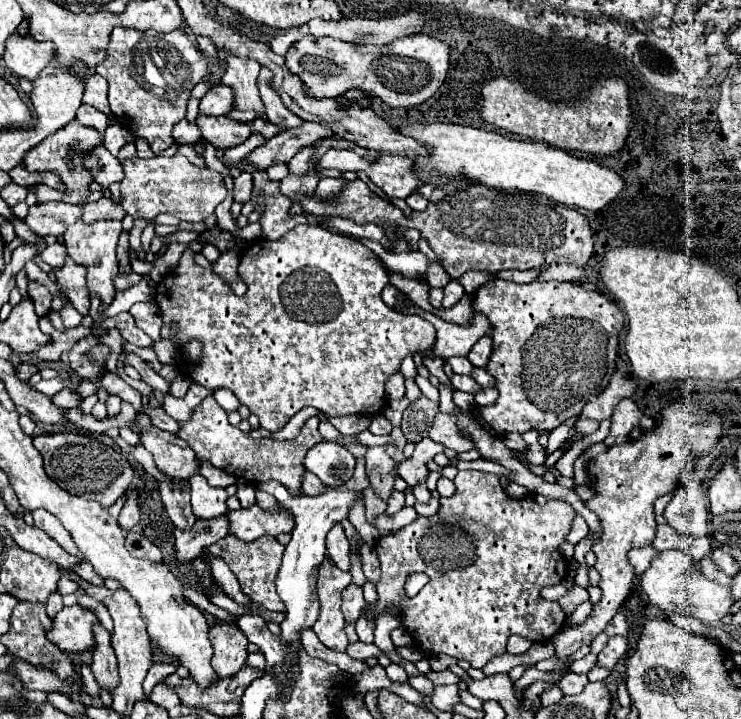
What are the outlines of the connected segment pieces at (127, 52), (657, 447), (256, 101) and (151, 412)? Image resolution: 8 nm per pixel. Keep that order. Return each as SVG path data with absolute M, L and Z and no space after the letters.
M116 27L112 31L108 57L106 61L96 69L98 75L102 75L108 81L108 102L109 107L116 119L126 123L134 135L144 137L154 153L160 153L168 149L174 143L172 129L176 123L180 123L186 117L186 103L190 99L190 93L196 83L208 73L210 59L202 55L198 45L188 39L184 31L174 33L154 33L154 31L138 31L138 29L124 29Z
M674 403L664 409L660 423L644 433L638 441L626 441L626 443L616 443L610 447L606 453L600 453L596 459L588 463L588 477L590 477L590 487L596 491L596 497L586 501L586 505L598 515L600 525L602 525L602 537L598 543L592 545L592 551L596 553L596 571L600 573L600 583L598 587L602 589L602 599L592 607L590 617L572 629L560 629L552 637L552 645L556 647L556 657L568 657L574 651L578 651L584 645L590 645L592 639L604 631L608 621L618 613L620 605L628 599L632 591L632 581L634 581L634 567L628 563L628 551L638 549L638 547L648 547L654 541L656 535L656 521L654 521L654 501L662 497L664 493L670 493L676 489L682 477L684 465L690 461L690 457L698 457L702 453L708 453L720 439L722 433L722 417L714 411L704 411L698 409L696 413L688 413L680 403Z
M228 53L226 55L226 73L222 77L222 83L234 87L236 109L240 109L240 111L252 109L252 111L262 113L262 119L266 119L264 105L260 101L258 87L256 87L258 71L260 71L258 61L242 59L242 57L236 57L236 55Z
M142 396L142 404L153 426L174 434L177 433L176 431L180 428L179 423L170 417L161 406L152 408L147 396Z

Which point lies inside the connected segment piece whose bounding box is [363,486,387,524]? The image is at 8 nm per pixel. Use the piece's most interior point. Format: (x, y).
(374, 506)

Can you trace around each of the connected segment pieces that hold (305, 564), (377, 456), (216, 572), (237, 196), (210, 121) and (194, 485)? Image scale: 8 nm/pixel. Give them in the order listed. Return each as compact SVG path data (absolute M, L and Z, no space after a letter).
M264 481L264 483L254 483L256 489L266 491L270 495L276 497L276 501L288 509L294 515L296 527L292 531L292 541L288 543L286 551L284 551L284 559L282 559L282 567L278 573L278 581L276 581L276 589L280 599L286 605L286 621L282 623L282 639L286 643L298 645L300 643L300 631L308 629L314 625L316 617L318 617L318 597L316 597L316 577L318 577L318 567L324 561L326 555L326 535L330 531L330 527L338 521L342 521L346 517L348 505L356 499L362 497L362 493L352 493L352 491L344 491L344 489L332 489L328 493L322 493L318 497L290 497L290 493L284 489L282 483L278 481Z
M371 446L366 451L366 469L370 473L370 485L378 491L382 499L390 497L394 485L396 461L388 457L384 446Z
M214 557L210 559L210 563L212 563L212 575L214 575L214 579L220 583L220 587L222 587L236 603L248 607L250 601L246 601L246 597L242 597L242 591L238 589L238 583L234 581L234 573L230 573L230 569L226 567L226 563L222 563L222 561L214 559Z
M242 171L242 175L234 179L234 201L248 203L250 197L252 197L252 175Z
M198 115L196 127L200 129L202 137L212 143L216 149L230 149L244 143L252 129L248 123L240 123L228 117L212 117L212 115Z
M202 475L190 477L188 483L190 483L190 493L192 493L192 509L196 517L210 519L210 517L226 515L228 495L224 489L210 487Z

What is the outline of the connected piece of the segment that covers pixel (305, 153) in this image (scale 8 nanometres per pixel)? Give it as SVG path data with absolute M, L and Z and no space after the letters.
M310 147L310 149L302 149L302 153L298 153L298 155L288 163L290 173L294 173L294 175L304 175L304 173L308 173L308 169L310 169L308 157L310 157L312 151L314 151L312 147Z

